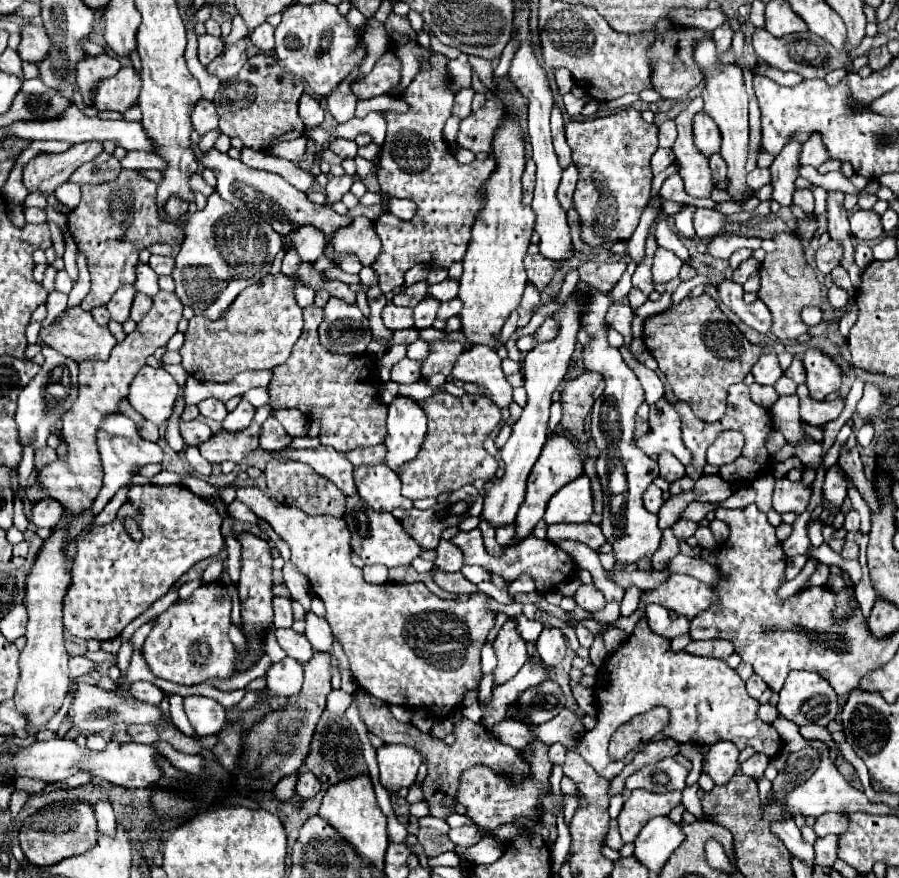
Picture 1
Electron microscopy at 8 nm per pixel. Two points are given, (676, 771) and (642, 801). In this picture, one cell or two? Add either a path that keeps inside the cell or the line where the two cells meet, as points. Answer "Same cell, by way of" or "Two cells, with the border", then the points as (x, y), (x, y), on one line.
Two cells, with the border (627, 792), (636, 789), (643, 789), (649, 792), (654, 792), (655, 794), (668, 794), (672, 791), (679, 791), (682, 793)

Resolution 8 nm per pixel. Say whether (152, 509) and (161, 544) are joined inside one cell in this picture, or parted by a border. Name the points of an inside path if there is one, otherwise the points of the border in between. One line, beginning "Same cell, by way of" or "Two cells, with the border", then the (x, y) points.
Same cell, by way of (154, 527)

